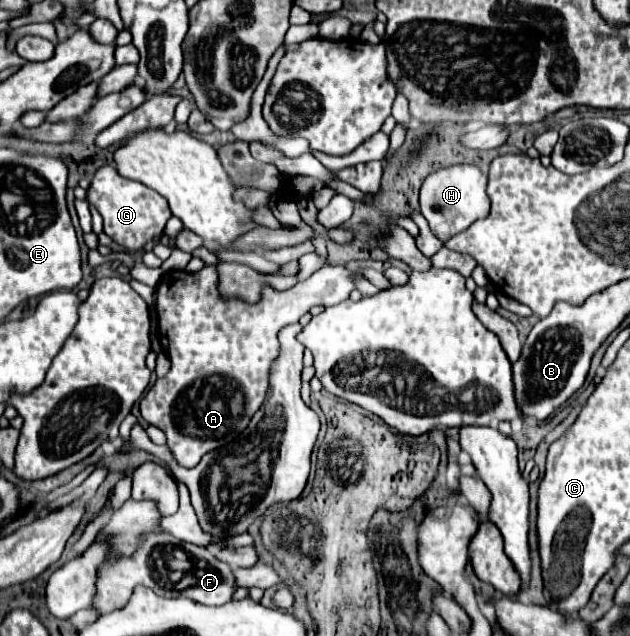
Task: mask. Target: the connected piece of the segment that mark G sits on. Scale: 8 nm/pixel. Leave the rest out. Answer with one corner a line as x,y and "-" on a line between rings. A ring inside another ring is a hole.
103,165
97,169
87,189
87,201
103,217
103,231
115,243
125,245
129,251
141,251
141,247
151,241
153,235
165,229
165,223
171,217
171,209
165,197
141,183
121,177
113,165

